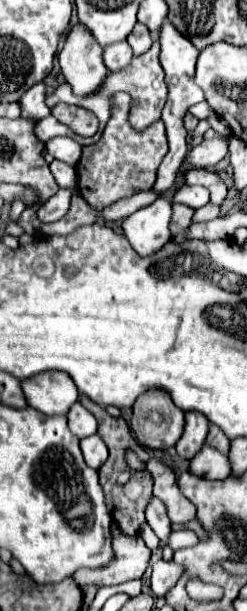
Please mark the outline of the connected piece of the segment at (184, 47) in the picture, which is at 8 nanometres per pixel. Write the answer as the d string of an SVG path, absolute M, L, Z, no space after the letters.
M165 22L161 26L161 32L159 32L159 44L161 44L161 54L159 54L159 60L161 60L161 66L165 70L165 82L169 86L169 96L167 96L167 102L165 102L165 108L163 108L163 124L165 124L165 130L167 130L167 140L169 140L169 152L167 156L163 158L159 170L157 170L157 182L155 186L151 188L155 194L165 194L171 190L171 186L175 184L175 178L177 178L177 172L183 164L183 158L187 154L187 130L183 126L183 116L187 112L187 108L191 104L197 104L205 100L203 90L197 88L197 84L193 82L193 76L195 76L195 62L197 62L197 56L199 56L199 50L185 38L177 32L177 28L171 24L171 22Z

